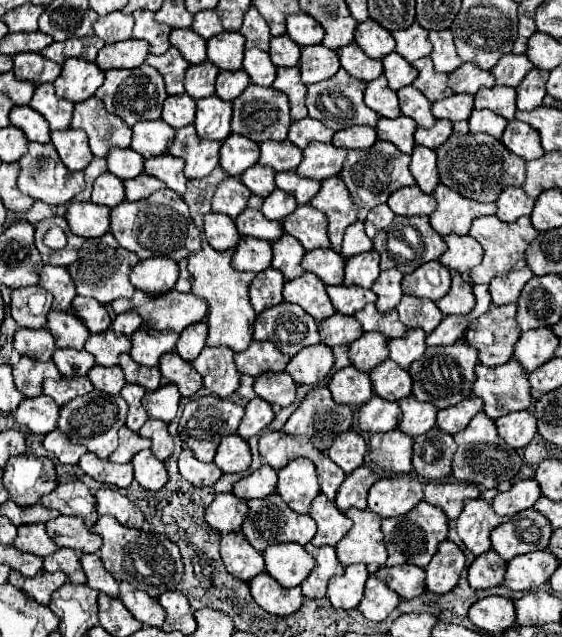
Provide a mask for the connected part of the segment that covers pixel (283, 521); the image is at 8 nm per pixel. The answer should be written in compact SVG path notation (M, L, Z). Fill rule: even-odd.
M270 495L266 499L252 499L248 501L252 513L248 515L248 519L242 525L242 533L244 537L250 541L250 545L256 551L264 551L268 545L272 543L286 543L286 541L294 541L300 545L306 545L312 541L314 533L316 533L316 525L314 519L310 515L300 515L294 513L280 495Z

